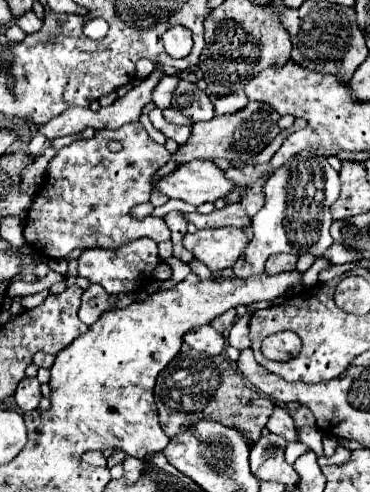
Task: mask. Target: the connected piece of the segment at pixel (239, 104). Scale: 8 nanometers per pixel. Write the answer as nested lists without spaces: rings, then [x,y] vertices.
[[[236,91],[236,93],[230,93],[230,95],[210,95],[210,101],[214,105],[214,111],[216,115],[222,115],[222,113],[232,113],[232,111],[240,111],[242,107],[248,105],[248,97],[244,95],[244,91]]]

